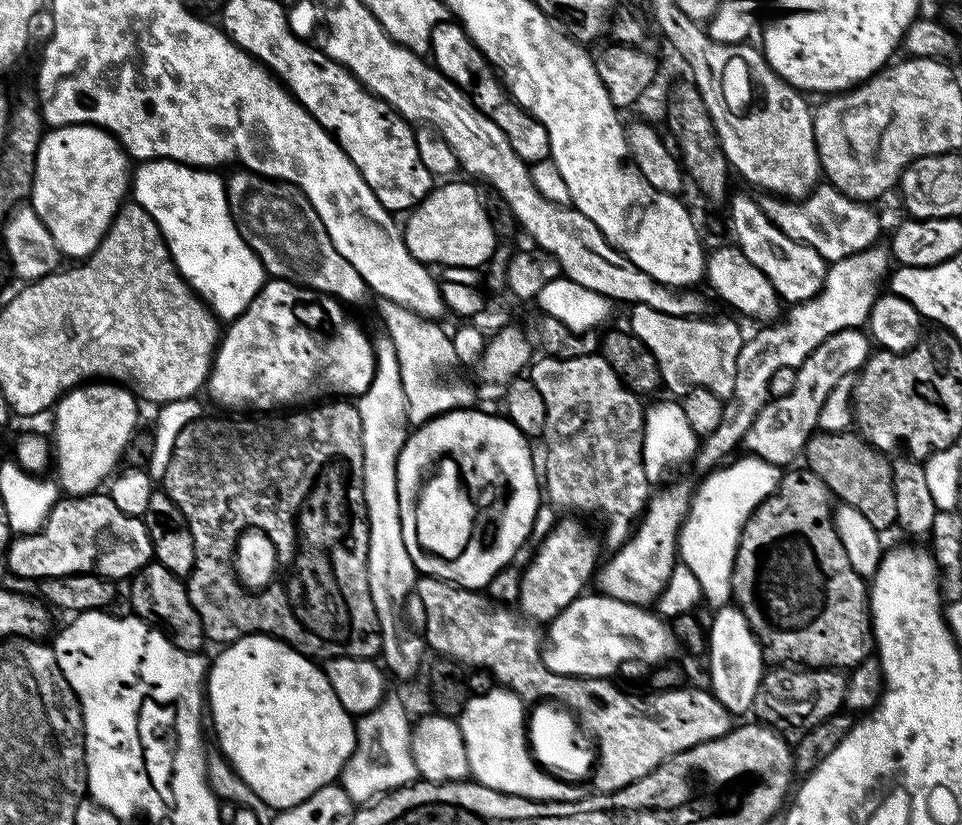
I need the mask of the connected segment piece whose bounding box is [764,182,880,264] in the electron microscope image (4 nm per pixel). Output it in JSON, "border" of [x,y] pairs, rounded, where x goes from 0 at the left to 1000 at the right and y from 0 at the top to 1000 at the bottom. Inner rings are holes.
{"border":[[[864,222],[849,224],[837,242],[813,246],[795,246],[794,256],[804,272],[823,291],[842,297],[862,319],[892,308],[912,295],[915,267],[903,253],[905,251],[884,241]]]}

